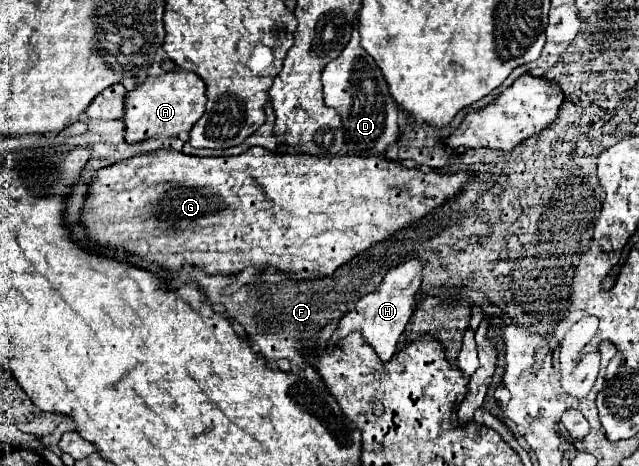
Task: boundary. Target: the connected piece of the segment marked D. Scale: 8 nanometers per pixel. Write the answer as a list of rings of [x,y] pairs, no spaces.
[[[354,27],[350,43],[344,47],[340,57],[330,61],[322,71],[324,101],[326,105],[338,109],[344,123],[344,137],[350,153],[360,157],[382,155],[388,145],[398,141],[398,105],[388,91],[388,83],[380,73],[380,67],[364,49],[360,49],[360,35]]]

